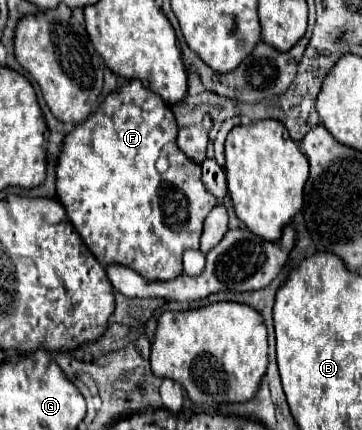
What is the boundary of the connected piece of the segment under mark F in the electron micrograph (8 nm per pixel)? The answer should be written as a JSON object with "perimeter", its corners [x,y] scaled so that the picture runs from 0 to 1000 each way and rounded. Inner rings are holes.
{"perimeter":[[[356,188],[345,202],[334,202],[329,212],[312,212],[290,226],[290,235],[273,244],[273,253],[262,263],[251,263],[224,291],[213,291],[180,323],[169,337],[169,356],[157,370],[157,463],[169,467],[169,477],[180,481],[202,528],[213,533],[213,542],[229,551],[229,560],[240,565],[240,574],[251,579],[251,588],[262,588],[268,607],[279,616],[296,612],[334,612],[345,621],[362,621],[367,630],[378,630],[384,640],[395,640],[401,649],[483,649],[489,640],[506,635],[506,588],[522,579],[550,579],[550,556],[561,542],[561,514],[577,500],[577,491],[594,481],[594,463],[588,453],[566,440],[561,421],[555,421],[555,384],[528,374],[494,342],[489,342],[489,286],[483,272],[472,263],[472,253],[450,240],[450,230],[423,216],[417,207],[406,207],[390,188]]]}

